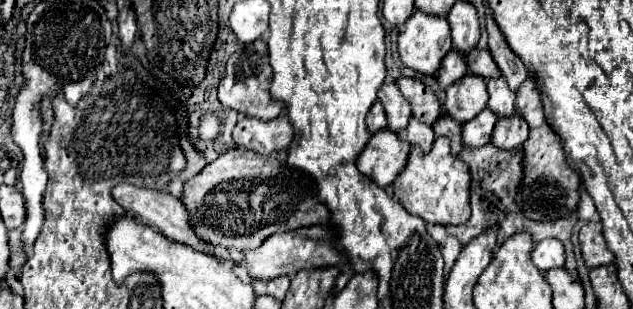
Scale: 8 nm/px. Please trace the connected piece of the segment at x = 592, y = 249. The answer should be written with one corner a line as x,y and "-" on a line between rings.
599,223
583,225
579,231
579,243
581,243
583,261
589,269
595,269
599,265
611,265
615,261
613,253
609,251
609,247
603,239

